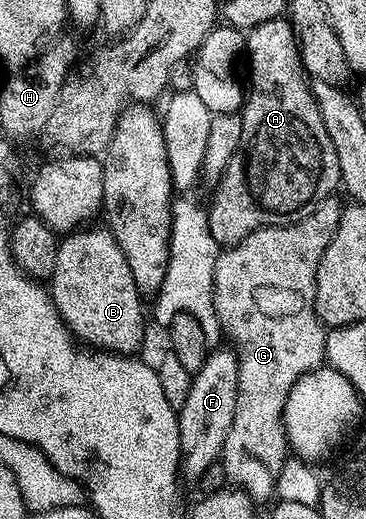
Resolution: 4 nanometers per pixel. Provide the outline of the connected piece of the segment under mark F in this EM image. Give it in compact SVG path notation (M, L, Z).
M211 350L204 365L194 375L192 389L188 389L188 401L177 408L180 425L180 449L182 450L181 474L197 481L208 465L219 462L228 429L232 429L232 417L236 417L238 396L238 356L233 350Z

